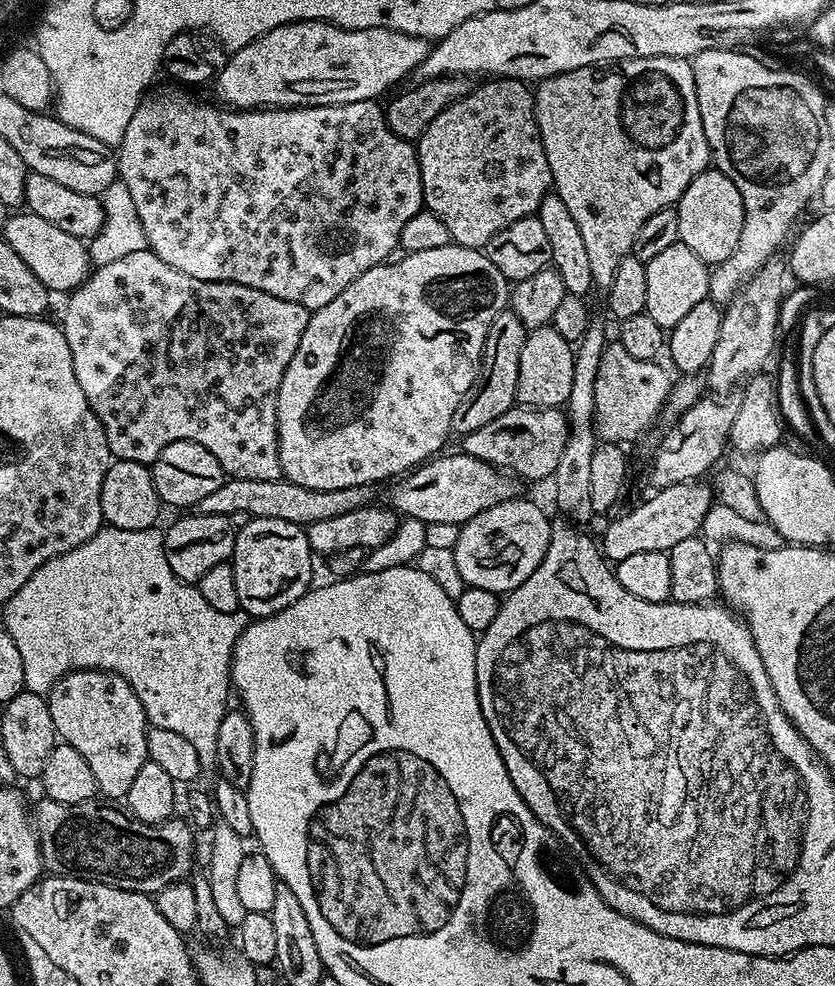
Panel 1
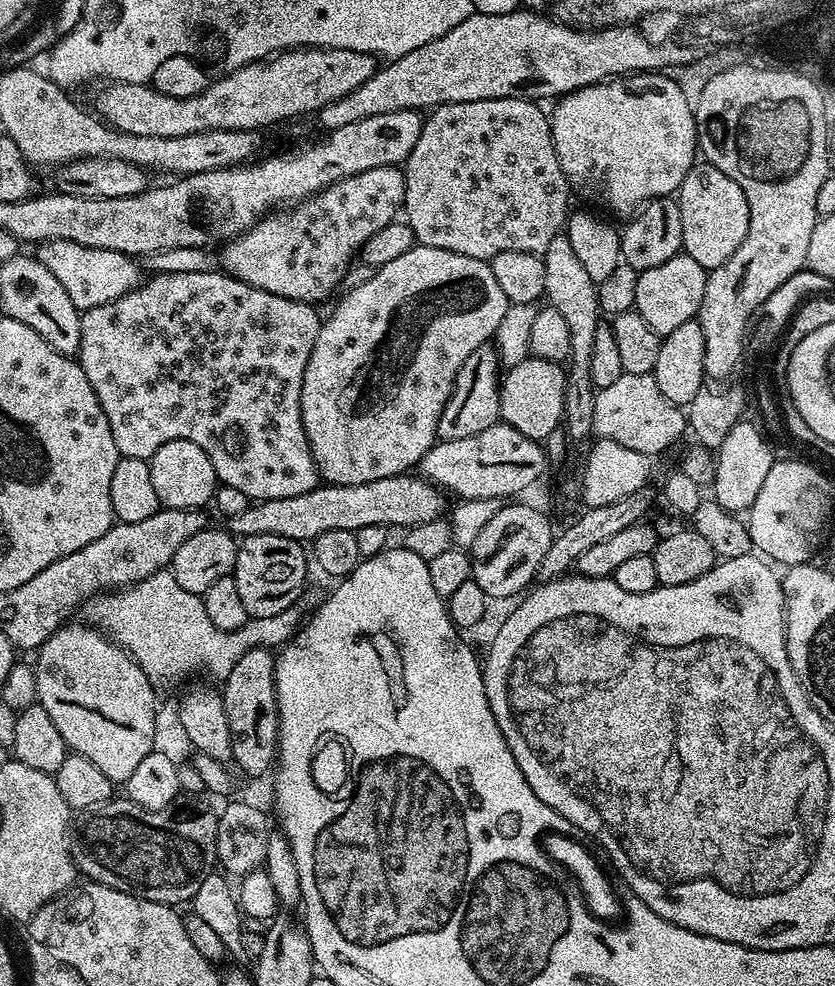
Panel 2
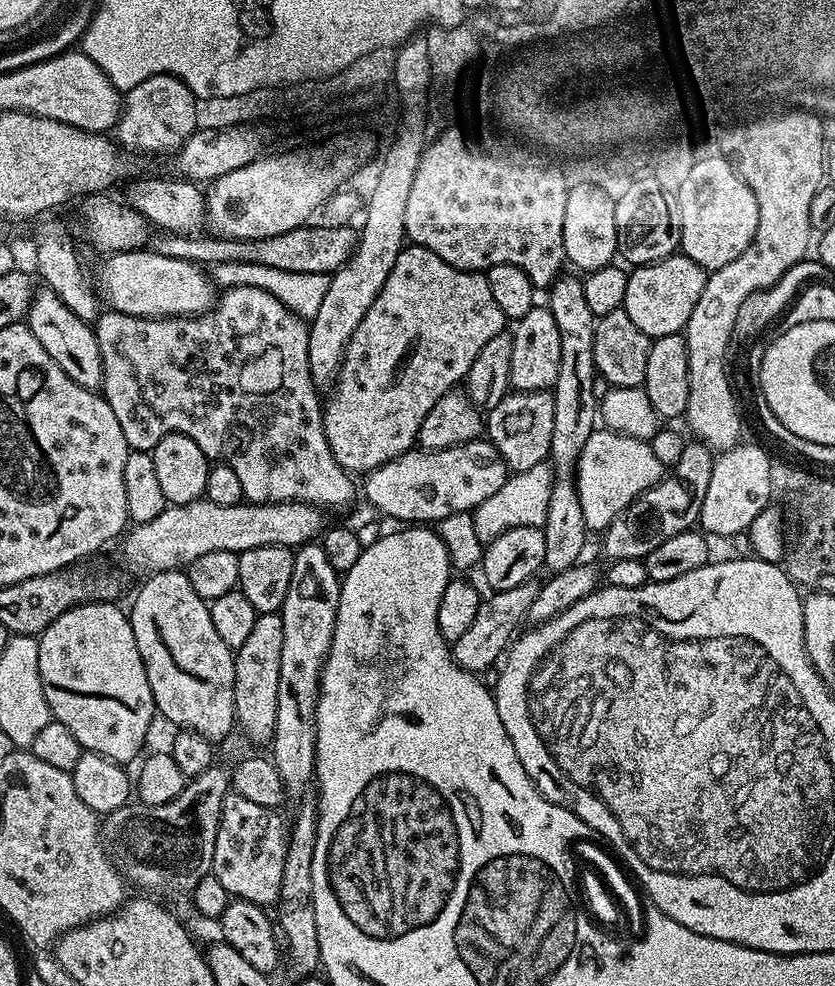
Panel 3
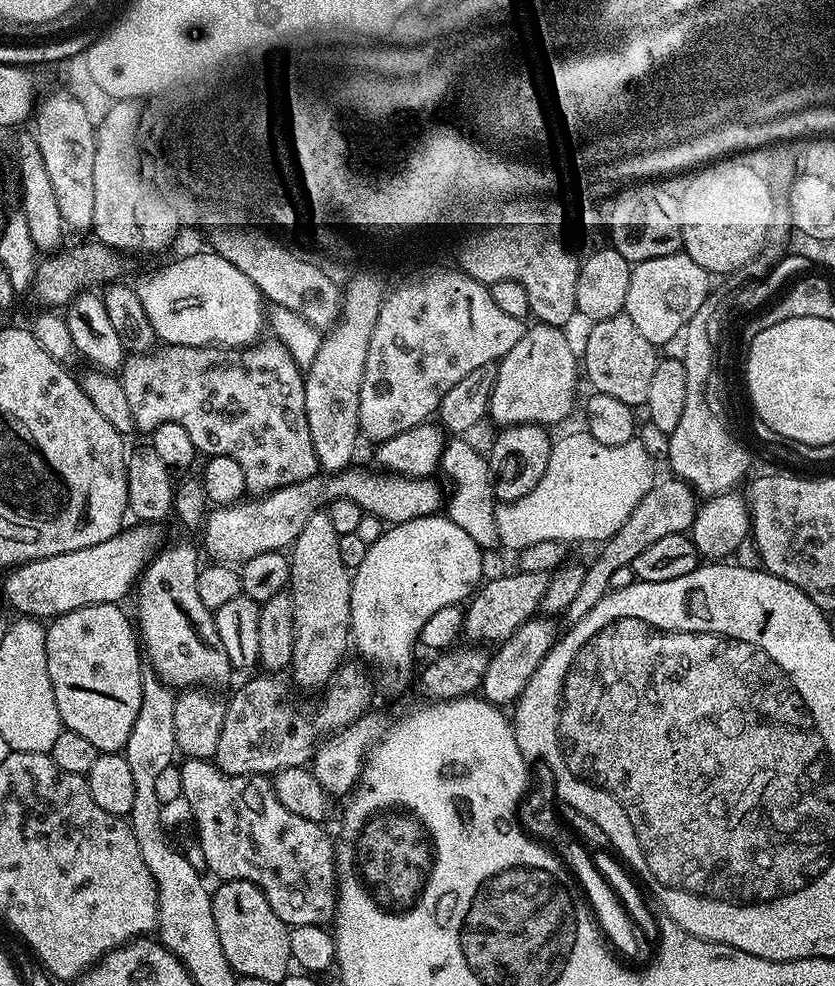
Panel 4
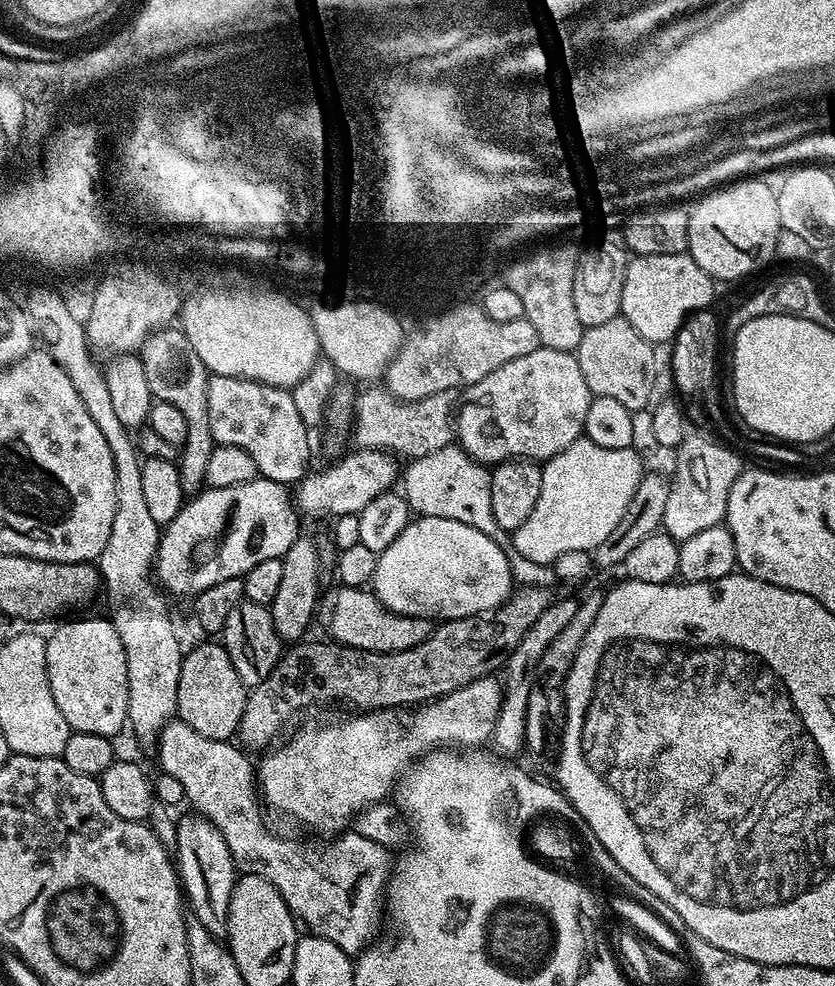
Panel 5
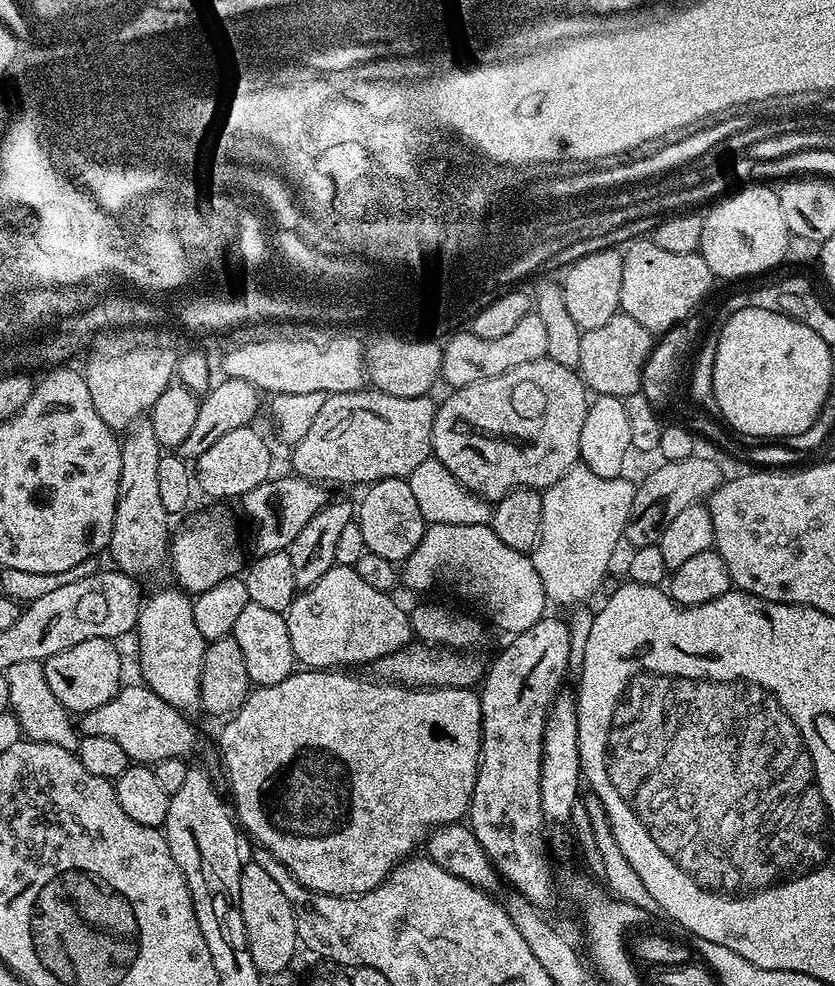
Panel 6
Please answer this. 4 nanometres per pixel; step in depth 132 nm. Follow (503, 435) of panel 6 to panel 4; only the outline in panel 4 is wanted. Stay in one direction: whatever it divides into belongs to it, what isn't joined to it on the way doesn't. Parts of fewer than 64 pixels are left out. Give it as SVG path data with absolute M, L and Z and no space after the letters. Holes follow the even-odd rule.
M539 322L531 326L525 327L514 350L495 365L496 377L489 394L487 415L496 426L560 424L572 412L572 403L576 400L578 356L572 353L567 331Z

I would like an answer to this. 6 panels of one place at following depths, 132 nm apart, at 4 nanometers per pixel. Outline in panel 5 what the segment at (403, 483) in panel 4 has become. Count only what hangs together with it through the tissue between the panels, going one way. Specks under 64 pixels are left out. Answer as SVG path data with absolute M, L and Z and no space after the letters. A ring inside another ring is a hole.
M257 476L238 486L207 487L191 497L171 523L165 525L156 552L155 577L167 593L188 597L208 590L219 582L229 581L230 578L242 578L259 562L284 556L286 550L300 537L302 529L298 518L300 516L289 487L272 479Z

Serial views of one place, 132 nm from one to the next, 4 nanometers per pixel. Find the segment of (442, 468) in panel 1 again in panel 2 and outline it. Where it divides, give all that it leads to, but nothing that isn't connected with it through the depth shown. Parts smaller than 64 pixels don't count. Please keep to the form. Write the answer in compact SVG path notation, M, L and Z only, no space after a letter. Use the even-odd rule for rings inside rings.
M416 474L378 478L378 482L362 482L354 486L325 483L306 494L294 494L294 498L249 503L242 514L231 517L230 528L240 538L254 534L282 534L282 538L301 542L314 541L318 534L326 534L326 530L356 533L360 527L371 525L407 530L441 519L445 515L444 499L446 496L441 489Z

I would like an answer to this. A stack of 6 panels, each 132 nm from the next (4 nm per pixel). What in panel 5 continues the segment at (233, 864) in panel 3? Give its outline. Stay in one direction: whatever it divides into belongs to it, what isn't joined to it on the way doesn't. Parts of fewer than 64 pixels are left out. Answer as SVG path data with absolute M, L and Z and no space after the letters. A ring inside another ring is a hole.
M173 718L169 724L160 732L160 739L154 745L156 751L156 760L160 763L158 766L160 772L170 774L170 778L178 778L178 782L182 782L182 790L184 791L185 801L190 805L193 804L195 811L199 815L205 816L222 834L222 838L226 838L226 846L230 848L232 861L236 864L236 871L240 874L258 874L258 878L266 878L266 882L270 882L274 886L274 890L278 890L278 894L282 894L282 898L286 902L286 906L290 910L290 914L294 917L297 925L307 935L324 938L334 945L340 947L348 956L355 957L364 951L369 944L373 943L381 935L380 932L380 916L382 920L382 909L386 904L386 889L390 879L390 873L394 868L394 860L390 855L389 849L383 848L378 842L374 842L370 838L362 838L362 834L358 834L355 830L345 830L335 838L329 839L328 844L323 848L320 844L299 844L296 840L287 840L284 836L275 836L270 829L264 825L264 816L260 813L262 809L262 797L258 791L258 776L254 771L254 764L250 759L249 753L243 747L237 746L235 743L227 740L214 741L213 738L206 738L203 734L198 734L192 726L179 718Z

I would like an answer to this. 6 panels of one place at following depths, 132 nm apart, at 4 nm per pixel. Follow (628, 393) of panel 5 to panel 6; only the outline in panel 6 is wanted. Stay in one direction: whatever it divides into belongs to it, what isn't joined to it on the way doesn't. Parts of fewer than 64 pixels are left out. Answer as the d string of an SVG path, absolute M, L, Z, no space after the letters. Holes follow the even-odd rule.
M623 314L610 318L610 322L605 322L603 326L582 331L582 362L578 371L584 387L596 396L621 398L641 391L643 367L653 345L653 333L648 332L642 322L634 322L634 318Z

